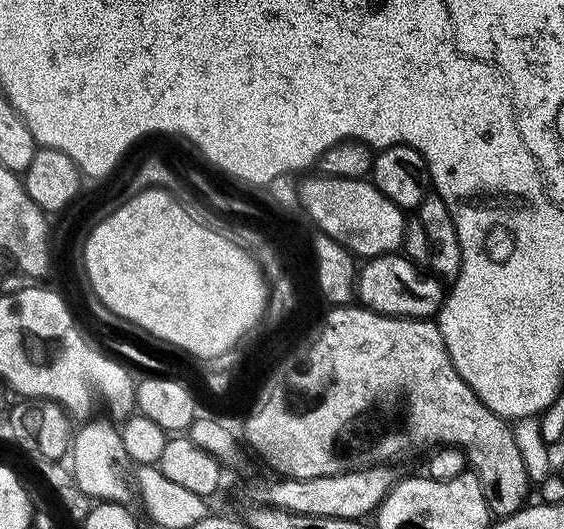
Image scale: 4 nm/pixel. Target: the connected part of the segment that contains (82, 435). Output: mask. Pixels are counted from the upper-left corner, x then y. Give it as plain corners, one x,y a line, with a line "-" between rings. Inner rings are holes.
89,418
86,419
84,421
85,424
80,427
78,427
76,429
76,431
74,431
73,434
73,443
70,447
69,450
69,455
68,455
68,459
70,461
73,460
73,464
71,463
71,471
72,471
72,476
74,478
74,482
77,484
78,489
82,491
83,494
85,494
86,496
92,498
94,501
97,502
112,502
114,504
124,504
124,505
128,505
130,503
129,499
134,499
135,496
135,484
134,481
131,479
131,472
130,472
130,476
129,476
129,468
131,469
131,461
129,461
129,459
127,458
127,450
123,450
123,438
121,437
121,433
119,431
118,425
116,423
110,422
108,419
105,420
97,420
98,418

